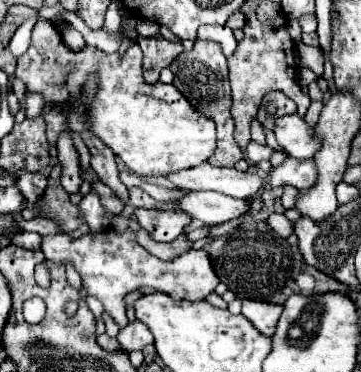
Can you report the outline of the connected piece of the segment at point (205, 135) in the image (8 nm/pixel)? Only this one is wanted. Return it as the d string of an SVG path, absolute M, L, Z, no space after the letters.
M38 21L34 31L32 31L32 43L30 49L18 59L16 67L16 77L22 79L28 85L28 93L42 93L48 103L66 103L78 99L78 93L82 91L82 85L86 81L88 73L98 73L100 75L100 89L98 97L92 101L90 107L90 123L92 123L92 133L98 135L106 145L136 173L136 175L170 175L180 169L190 169L196 165L202 165L208 161L216 149L216 123L196 111L190 101L174 87L174 85L164 85L164 83L154 83L146 85L142 81L142 61L143 54L138 45L130 45L128 51L120 57L118 53L104 53L96 47L84 47L80 53L70 51L58 29L50 25L48 21Z

